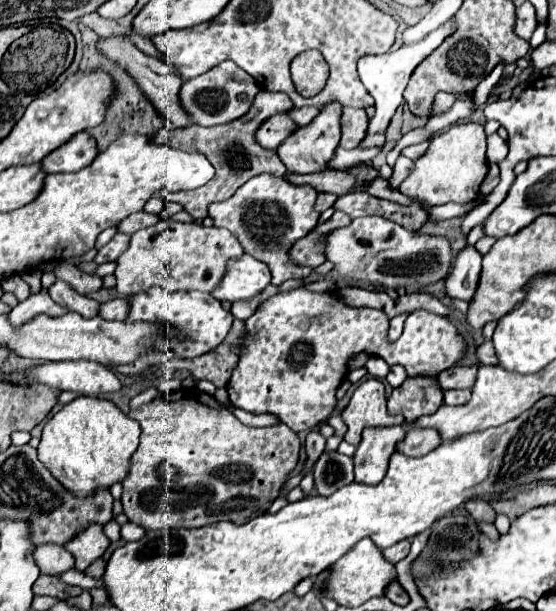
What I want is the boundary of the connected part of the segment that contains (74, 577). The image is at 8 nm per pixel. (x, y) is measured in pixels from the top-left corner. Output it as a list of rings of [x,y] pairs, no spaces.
[[[73,568],[73,570],[65,570],[65,574],[61,574],[61,580],[63,580],[63,582],[67,582],[67,584],[81,586],[81,588],[85,588],[85,590],[95,588],[95,586],[103,586],[103,582],[101,582],[101,580],[93,580],[93,578],[89,578],[87,574],[79,572],[77,568]]]

